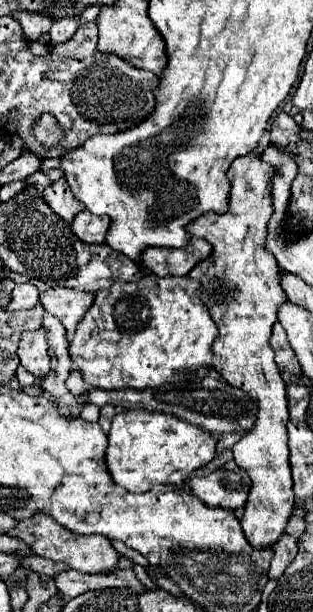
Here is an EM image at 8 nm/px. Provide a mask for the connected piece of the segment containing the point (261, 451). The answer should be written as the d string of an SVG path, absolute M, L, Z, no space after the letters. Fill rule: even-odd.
M252 149L250 153L238 157L228 169L228 179L232 185L228 211L224 215L206 213L188 225L188 231L192 231L194 237L206 239L214 245L212 257L200 261L188 275L192 281L200 283L200 297L220 331L212 347L212 365L228 385L242 389L258 403L256 423L232 447L236 465L242 467L252 479L252 489L248 493L240 525L248 543L258 549L276 543L276 539L284 533L294 505L286 443L286 383L276 369L274 349L268 345L272 325L278 321L278 307L288 301L284 289L280 287L280 267L272 253L264 249L266 225L274 213L272 177L276 173L276 167L262 161L260 149Z

